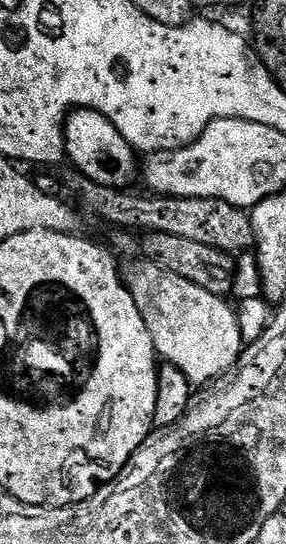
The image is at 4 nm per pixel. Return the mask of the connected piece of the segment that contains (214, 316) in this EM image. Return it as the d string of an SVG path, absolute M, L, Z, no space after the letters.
M138 260L125 265L121 276L137 303L137 311L141 311L141 319L145 319L156 354L181 370L192 386L203 387L222 377L245 348L236 310L227 306L222 296L210 294L157 262Z

